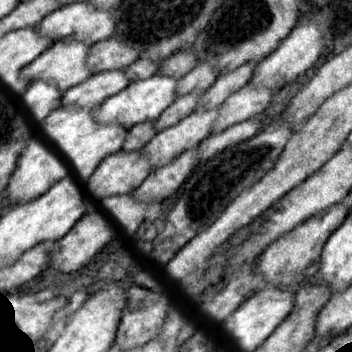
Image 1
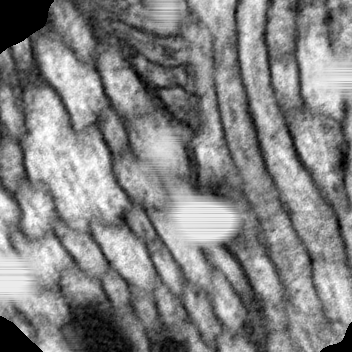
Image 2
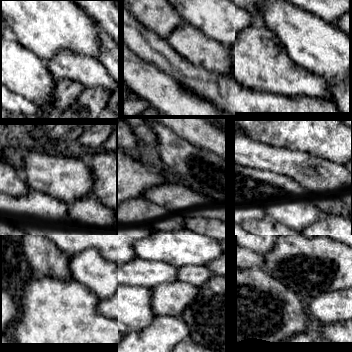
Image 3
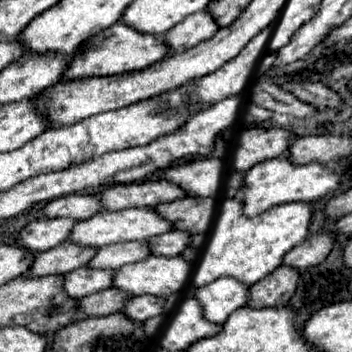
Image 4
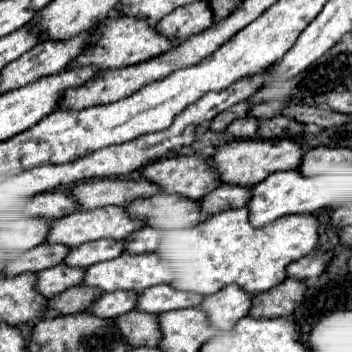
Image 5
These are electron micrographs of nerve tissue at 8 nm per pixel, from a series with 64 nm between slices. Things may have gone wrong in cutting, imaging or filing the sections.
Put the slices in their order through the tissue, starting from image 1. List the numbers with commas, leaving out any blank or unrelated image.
1, 3, 2, 4, 5

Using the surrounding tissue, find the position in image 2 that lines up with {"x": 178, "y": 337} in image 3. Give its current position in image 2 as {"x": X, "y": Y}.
{"x": 52, "y": 310}

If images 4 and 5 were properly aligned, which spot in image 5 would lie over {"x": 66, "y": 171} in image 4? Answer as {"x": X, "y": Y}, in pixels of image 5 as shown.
{"x": 57, "y": 167}

